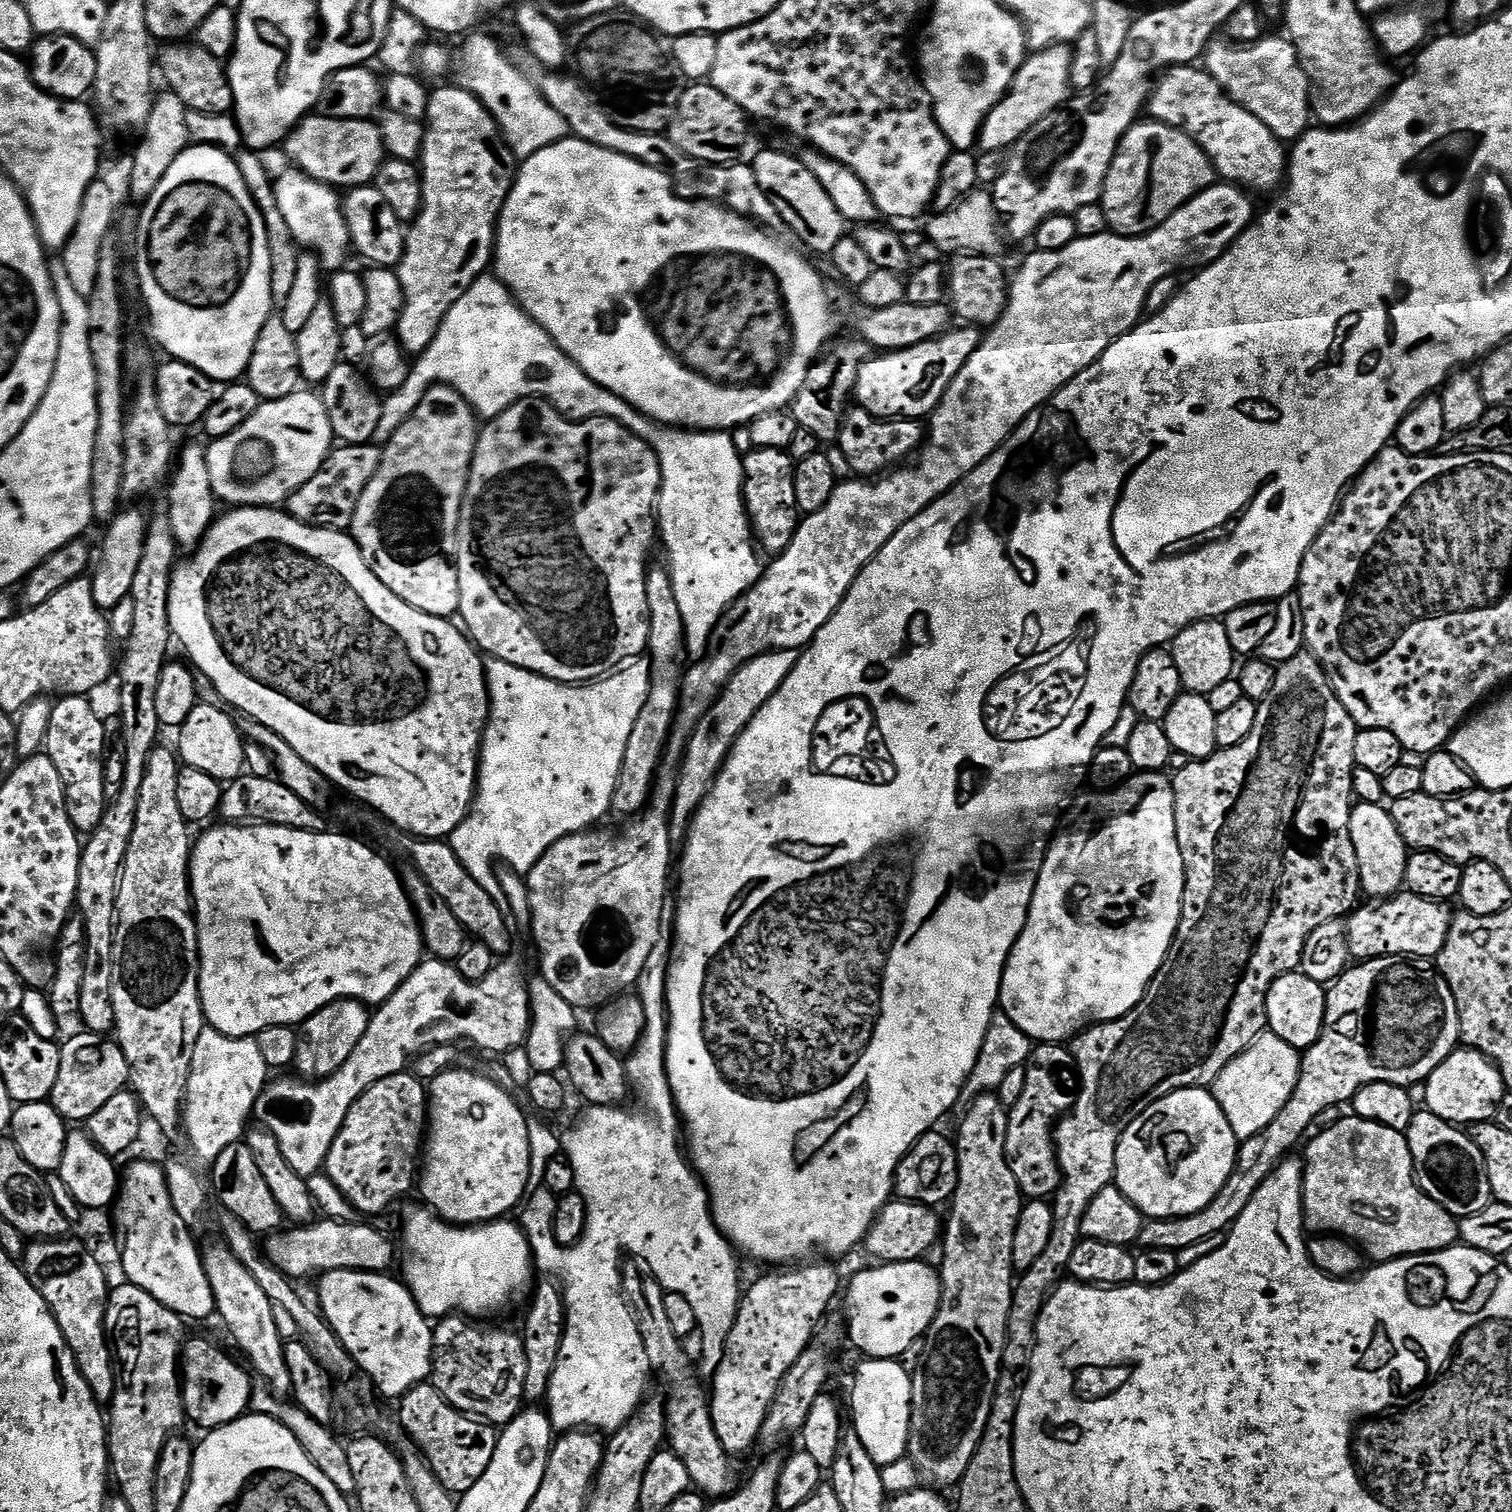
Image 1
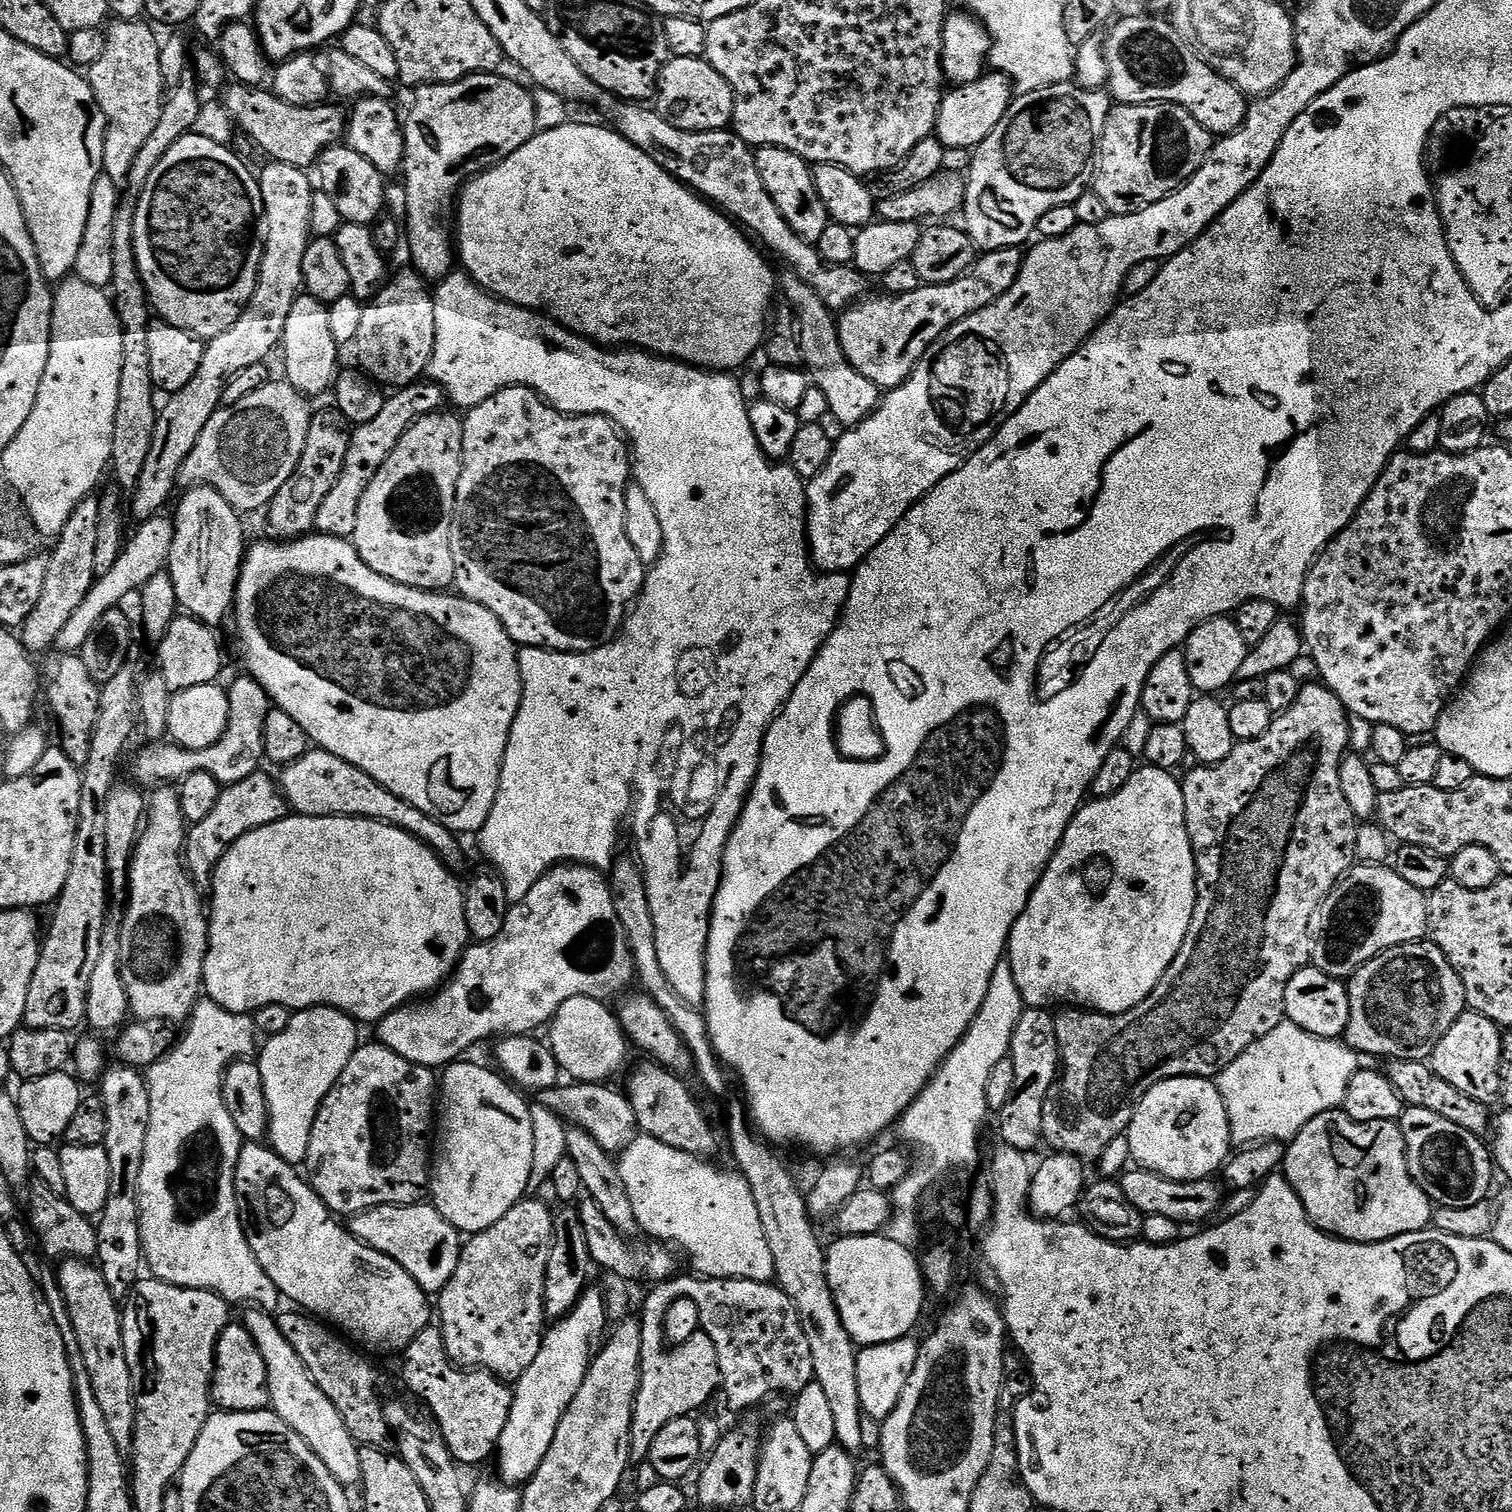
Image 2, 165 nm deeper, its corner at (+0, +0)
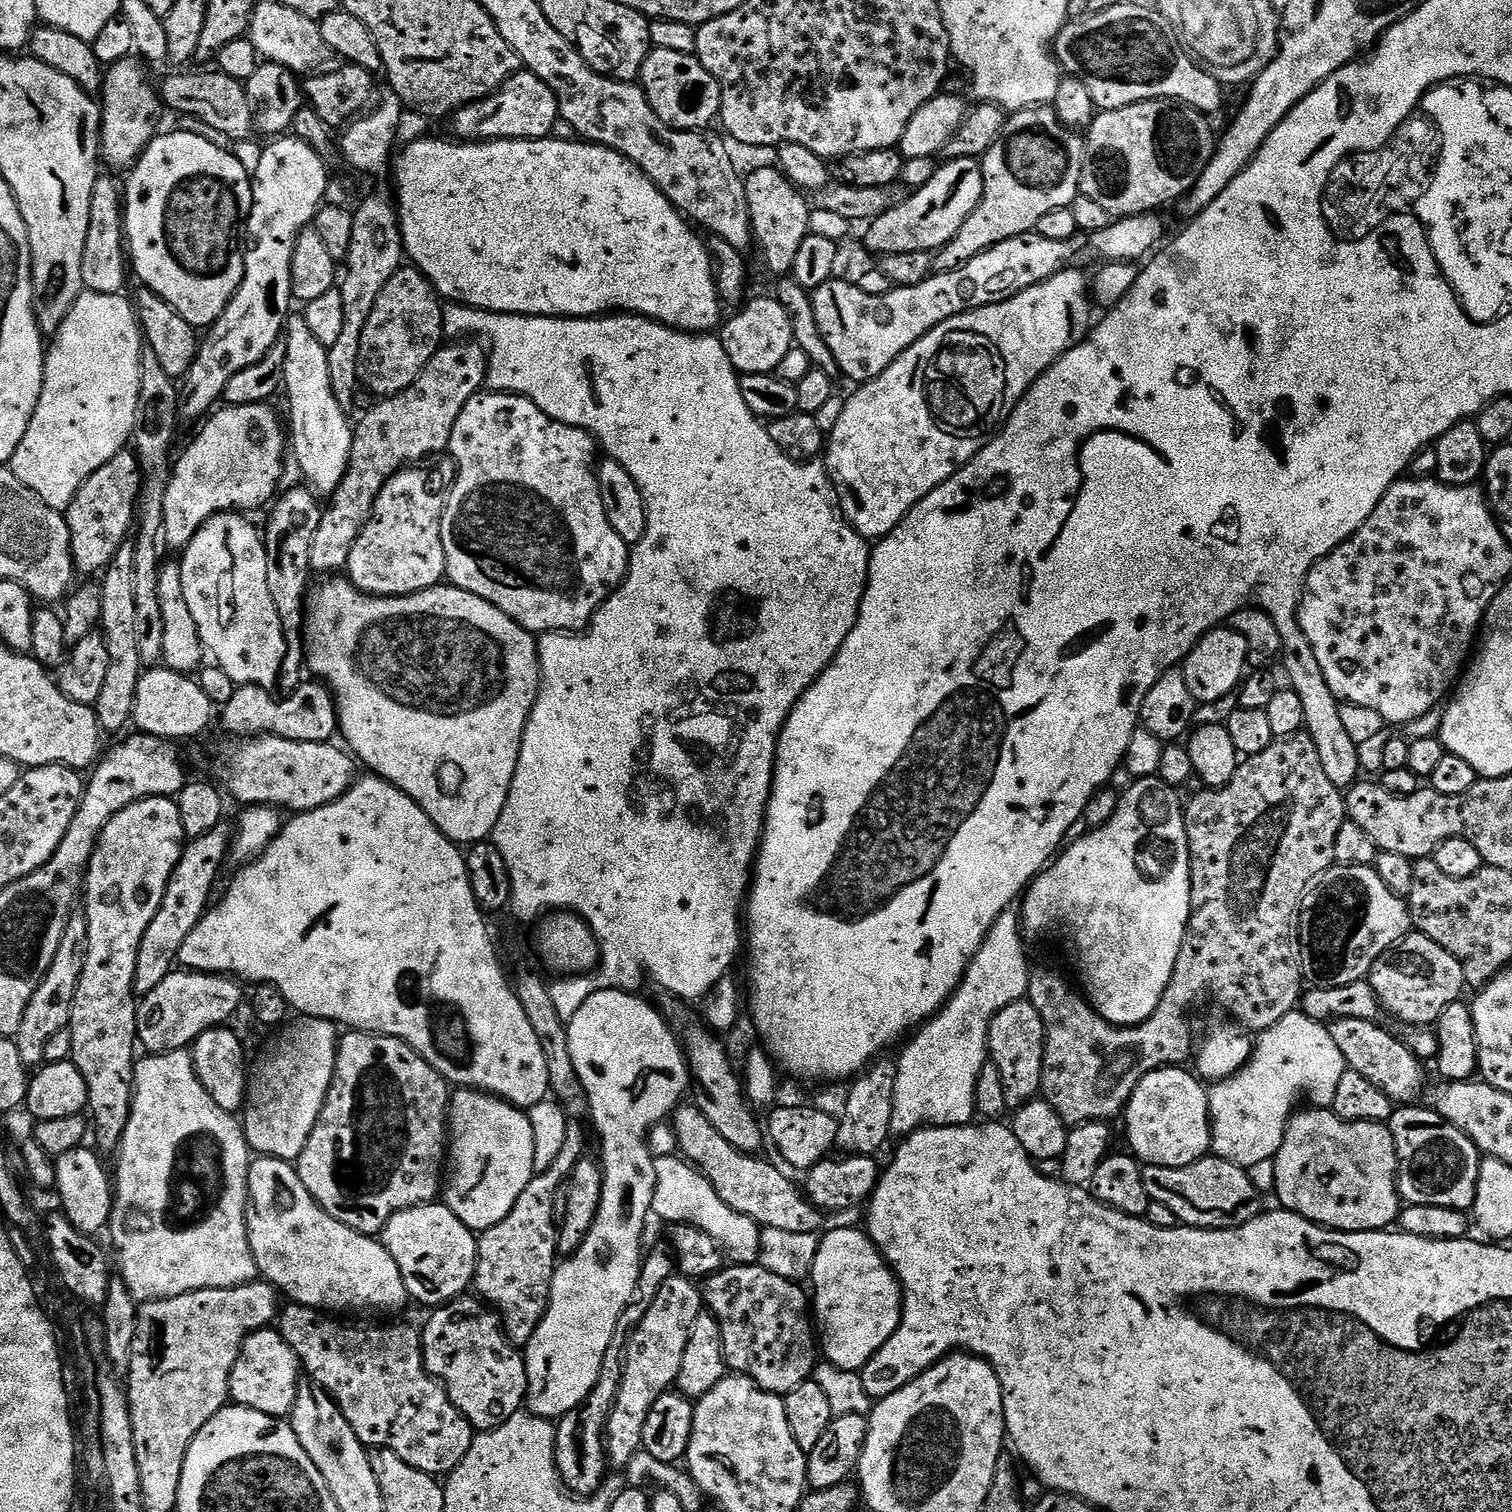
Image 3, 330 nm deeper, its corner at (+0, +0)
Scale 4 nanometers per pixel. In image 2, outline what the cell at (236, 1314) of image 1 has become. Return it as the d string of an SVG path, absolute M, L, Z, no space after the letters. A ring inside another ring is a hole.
M259 1310L249 1311L242 1324L247 1328L268 1375L268 1403L286 1426L290 1426L310 1446L310 1450L330 1470L330 1474L342 1486L359 1485L360 1483L360 1448L346 1430L344 1419L334 1410L334 1406L310 1378L310 1370L302 1366L302 1358L294 1354L294 1348L286 1342L279 1323L269 1313Z

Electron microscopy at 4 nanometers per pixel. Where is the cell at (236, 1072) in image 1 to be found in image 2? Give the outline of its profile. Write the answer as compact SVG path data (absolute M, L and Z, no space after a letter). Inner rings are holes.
M201 998L196 1001L196 1007L192 1009L192 1015L187 1021L186 1027L188 1027L188 1033L181 1038L180 1045L168 1057L165 1055L163 1058L157 1059L146 1072L146 1083L150 1094L150 1126L146 1134L146 1150L144 1151L142 1174L140 1175L140 1243L142 1245L142 1256L146 1261L147 1271L149 1268L152 1271L149 1273L155 1279L164 1281L165 1284L172 1284L176 1288L201 1288L203 1292L216 1293L221 1299L228 1301L229 1305L252 1304L248 1306L272 1314L275 1313L275 1308L282 1304L282 1297L278 1286L274 1286L274 1282L270 1282L270 1278L262 1270L258 1258L254 1258L248 1240L244 1237L244 1222L236 1201L236 1167L240 1157L242 1137L240 1131L234 1126L222 1098L222 1086L224 1085L226 1070L236 1061L253 1055L254 1020L251 1015L228 1012L214 1001Z

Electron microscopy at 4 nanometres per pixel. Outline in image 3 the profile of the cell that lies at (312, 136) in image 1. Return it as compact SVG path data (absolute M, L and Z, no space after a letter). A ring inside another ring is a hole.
M213 70L196 72L193 76L168 76L164 85L159 85L158 91L167 107L169 104L176 112L189 112L197 116L206 127L232 140L244 140L254 132L252 103L248 101L245 85L225 72Z

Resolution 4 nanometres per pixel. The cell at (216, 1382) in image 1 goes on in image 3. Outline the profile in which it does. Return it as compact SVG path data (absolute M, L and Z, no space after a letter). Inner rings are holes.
M269 1326L251 1332L242 1342L242 1350L230 1374L228 1394L239 1407L258 1410L267 1416L284 1418L292 1411L300 1383L302 1383L300 1359L279 1331Z

